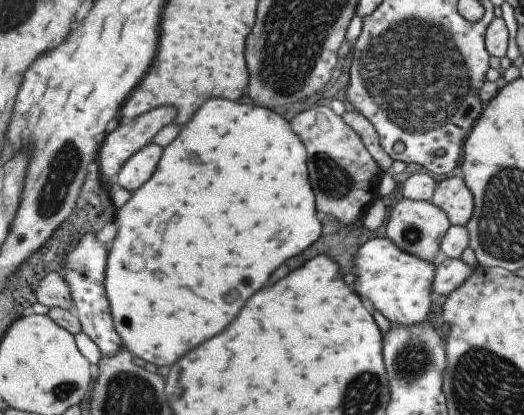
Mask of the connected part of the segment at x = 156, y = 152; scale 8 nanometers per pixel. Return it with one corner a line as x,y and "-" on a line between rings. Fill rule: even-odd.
155,143
137,152
117,176
119,187
127,189
131,194
138,191
155,175
163,154
164,148

